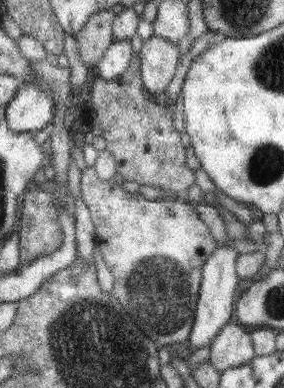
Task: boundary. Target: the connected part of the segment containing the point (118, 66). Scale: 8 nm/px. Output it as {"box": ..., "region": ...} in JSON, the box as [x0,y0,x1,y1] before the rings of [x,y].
{"box":[97,40,133,81],"region":[[[130,40],[113,41],[97,63],[99,78],[104,81],[117,81],[126,71],[130,58],[133,56]]]}

